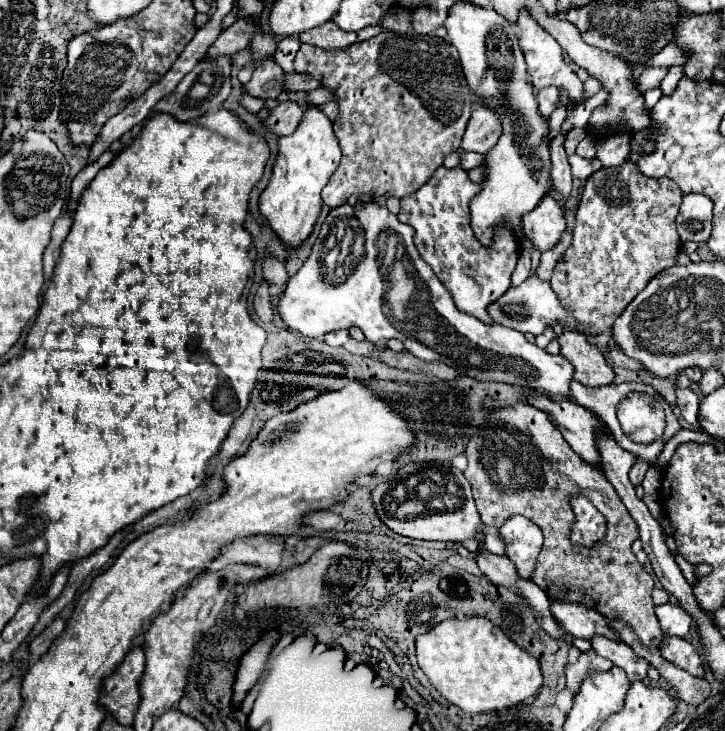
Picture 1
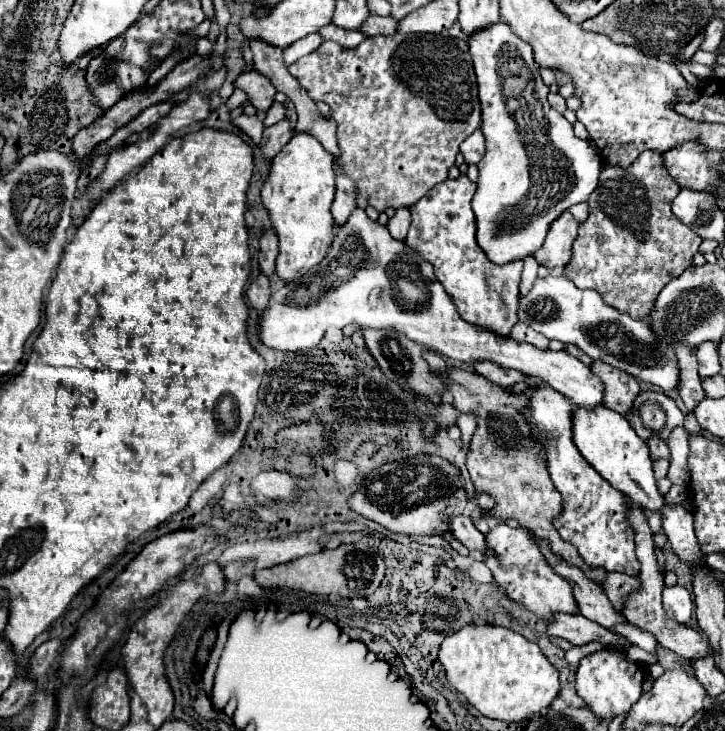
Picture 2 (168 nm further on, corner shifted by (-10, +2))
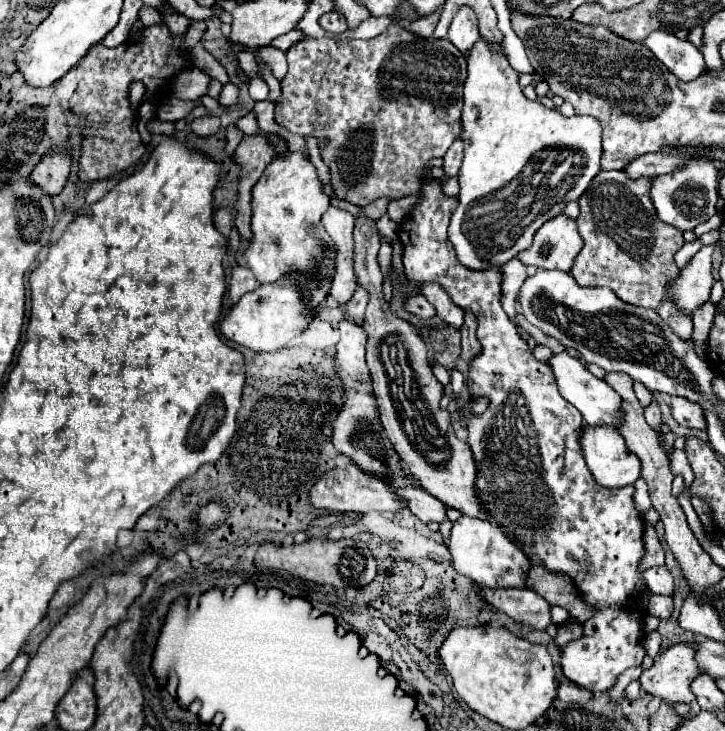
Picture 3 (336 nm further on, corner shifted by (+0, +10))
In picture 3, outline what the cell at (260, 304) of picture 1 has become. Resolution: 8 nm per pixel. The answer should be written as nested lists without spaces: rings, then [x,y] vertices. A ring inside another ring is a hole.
[[[236,266],[236,268],[232,270],[230,290],[228,290],[232,302],[238,302],[240,296],[244,296],[246,292],[252,292],[252,290],[256,290],[256,288],[258,288],[258,282],[256,282],[252,270],[248,270],[248,268],[244,268],[244,266]]]

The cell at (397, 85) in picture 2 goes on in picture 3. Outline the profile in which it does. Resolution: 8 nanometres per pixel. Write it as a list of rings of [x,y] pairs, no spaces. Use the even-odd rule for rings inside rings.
[[[392,24],[388,26],[380,36],[370,38],[370,40],[356,40],[356,42],[336,42],[330,36],[324,38],[302,38],[300,42],[296,42],[288,52],[288,74],[282,78],[282,96],[276,102],[276,122],[280,126],[284,126],[290,132],[296,132],[300,136],[314,136],[318,140],[318,150],[320,150],[320,158],[324,160],[324,164],[330,170],[330,182],[332,188],[336,192],[336,196],[344,202],[356,204],[356,206],[366,206],[370,202],[374,202],[376,198],[388,196],[392,200],[396,198],[404,198],[408,194],[414,194],[416,190],[420,190],[420,170],[426,166],[428,160],[432,158],[442,158],[446,154],[446,150],[452,146],[452,142],[460,136],[460,112],[462,112],[462,86],[466,80],[466,58],[464,54],[460,54],[456,50],[456,46],[452,46],[452,42],[448,40],[422,40],[418,36],[414,36],[412,32],[408,32],[404,26],[400,24]],[[362,130],[368,130],[370,138],[356,138],[358,134],[362,134]]]

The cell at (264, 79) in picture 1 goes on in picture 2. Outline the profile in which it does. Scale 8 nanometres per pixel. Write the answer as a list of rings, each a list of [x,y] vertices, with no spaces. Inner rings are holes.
[[[258,70],[242,72],[236,78],[236,86],[248,94],[248,104],[256,110],[268,110],[268,106],[274,102],[276,88],[266,76],[258,74]]]

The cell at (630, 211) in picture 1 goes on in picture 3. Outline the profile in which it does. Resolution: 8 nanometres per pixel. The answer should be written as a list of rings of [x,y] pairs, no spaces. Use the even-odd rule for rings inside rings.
[[[624,170],[600,172],[588,186],[588,190],[580,196],[580,216],[576,218],[580,236],[584,240],[584,248],[578,254],[570,274],[580,286],[608,286],[616,292],[624,302],[644,308],[658,308],[666,296],[666,286],[678,276],[678,266],[674,262],[676,250],[684,244],[682,232],[674,226],[668,226],[656,218],[656,210],[652,208],[652,200],[648,194],[648,182],[652,178],[638,178],[632,182],[624,178]]]

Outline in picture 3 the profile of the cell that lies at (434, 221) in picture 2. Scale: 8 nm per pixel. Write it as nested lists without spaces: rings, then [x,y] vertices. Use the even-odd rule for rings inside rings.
[[[426,180],[422,184],[422,202],[398,228],[398,238],[404,244],[404,274],[412,282],[438,282],[462,310],[472,310],[478,316],[476,338],[482,350],[468,364],[470,368],[466,382],[470,398],[474,400],[484,396],[490,400],[490,406],[486,412],[470,414],[466,418],[468,446],[478,468],[476,498],[490,516],[490,522],[498,524],[504,534],[518,548],[522,548],[532,564],[542,564],[550,572],[568,576],[574,582],[578,596],[598,612],[582,624],[584,638],[568,642],[562,648],[562,670],[578,686],[590,690],[592,694],[600,694],[614,686],[626,668],[640,666],[646,656],[642,646],[642,620],[646,612],[638,604],[640,594],[646,588],[640,572],[640,562],[644,558],[644,518],[634,504],[634,486],[622,486],[614,490],[604,488],[588,470],[580,448],[580,434],[586,422],[582,414],[558,392],[552,368],[532,356],[528,342],[520,338],[516,326],[502,310],[500,270],[490,268],[486,272],[474,272],[458,262],[456,252],[452,250],[452,242],[448,242],[446,236],[454,208],[456,198],[446,198],[440,190],[440,182]],[[568,450],[574,452],[574,460],[566,460]]]

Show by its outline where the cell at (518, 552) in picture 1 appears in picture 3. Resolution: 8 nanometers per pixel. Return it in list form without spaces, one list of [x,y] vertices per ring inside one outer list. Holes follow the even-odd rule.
[[[460,516],[452,524],[446,546],[452,556],[454,570],[468,576],[480,586],[524,586],[526,582],[526,574],[530,570],[528,558],[504,536],[496,524],[490,524],[488,520]]]

